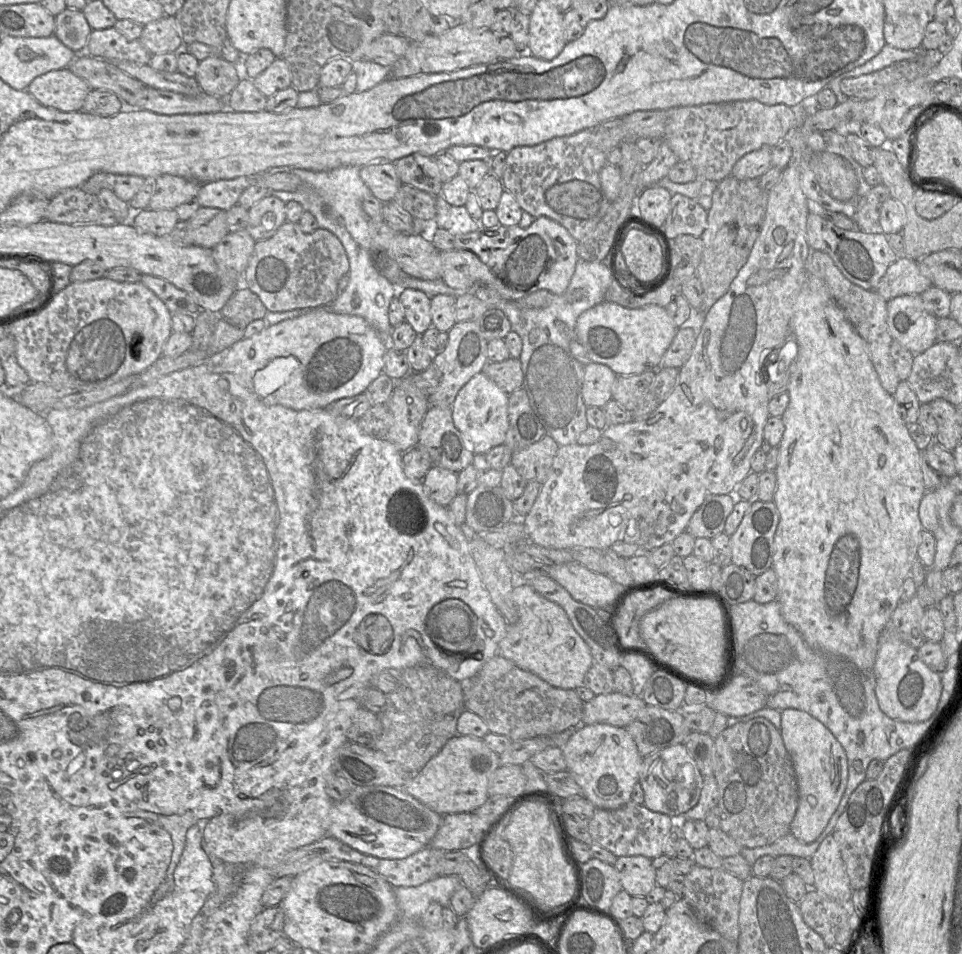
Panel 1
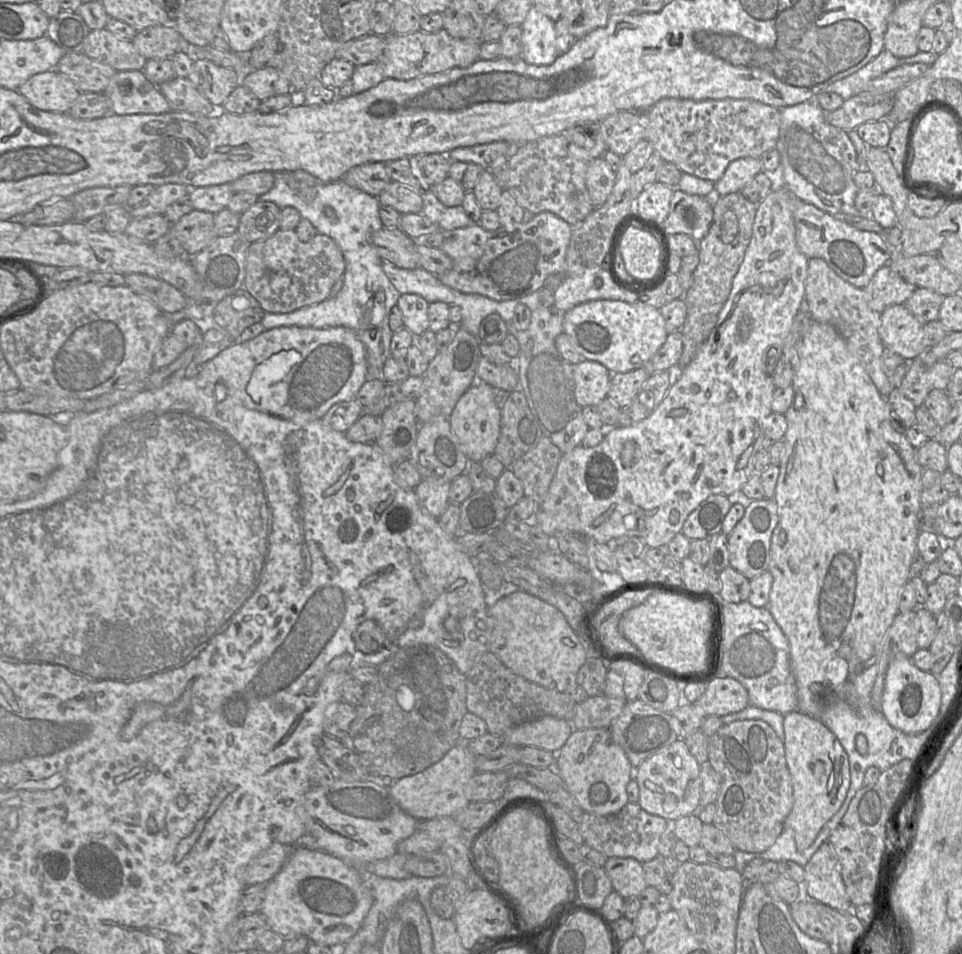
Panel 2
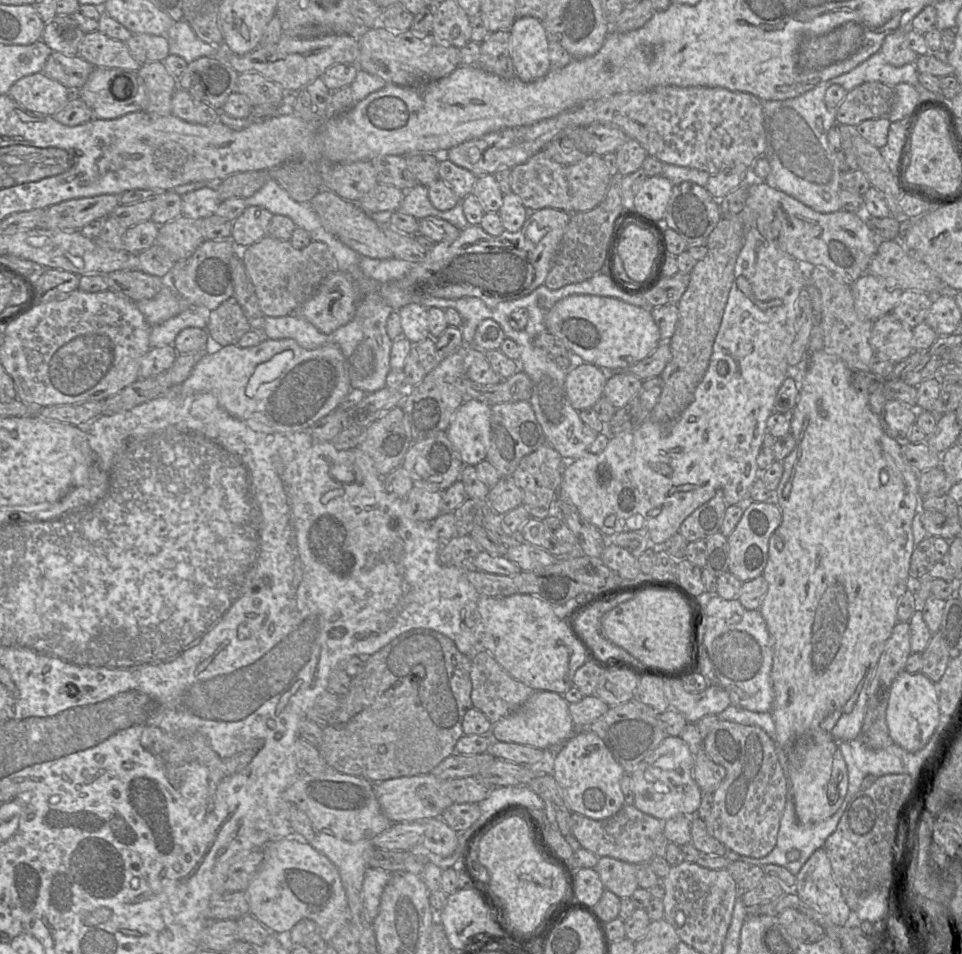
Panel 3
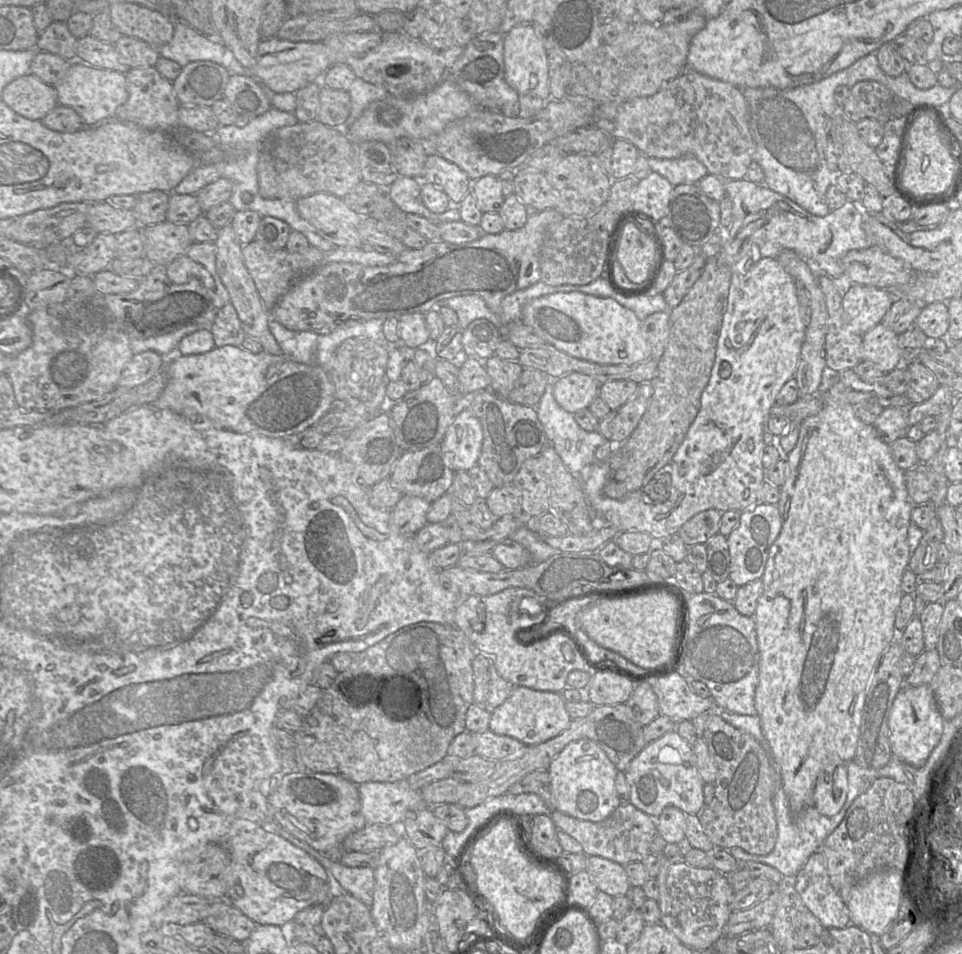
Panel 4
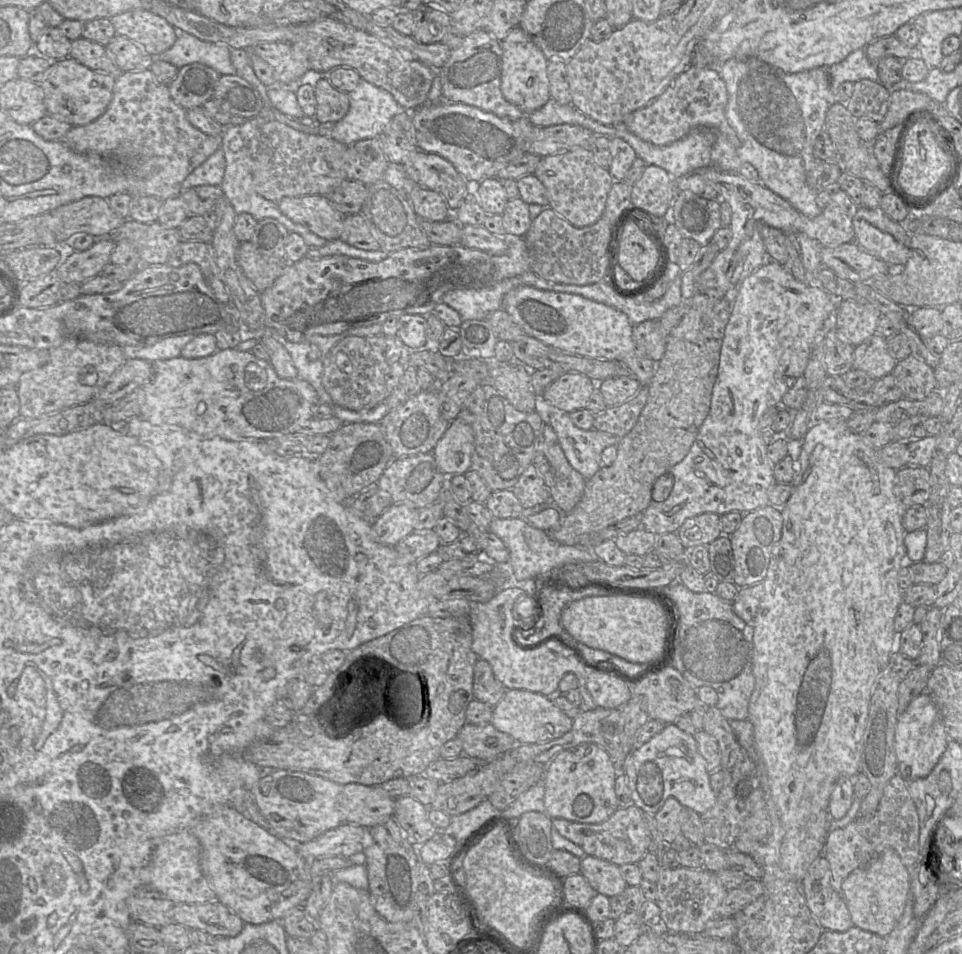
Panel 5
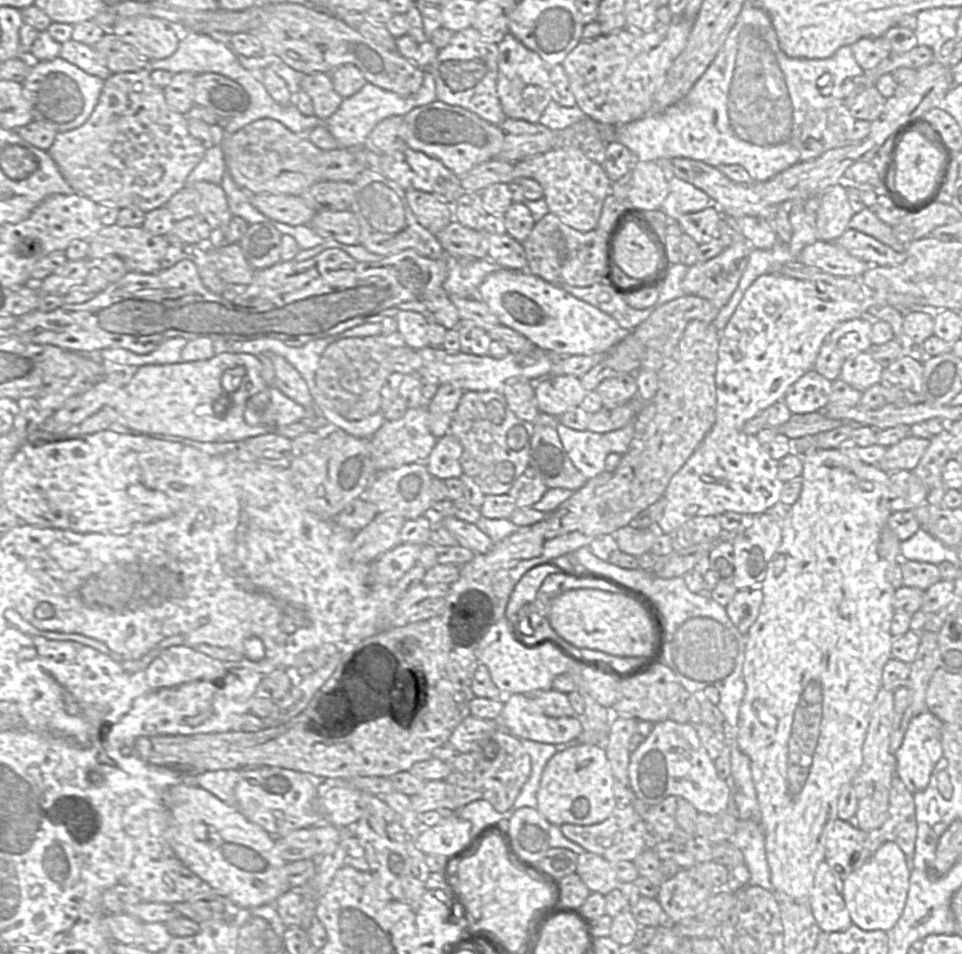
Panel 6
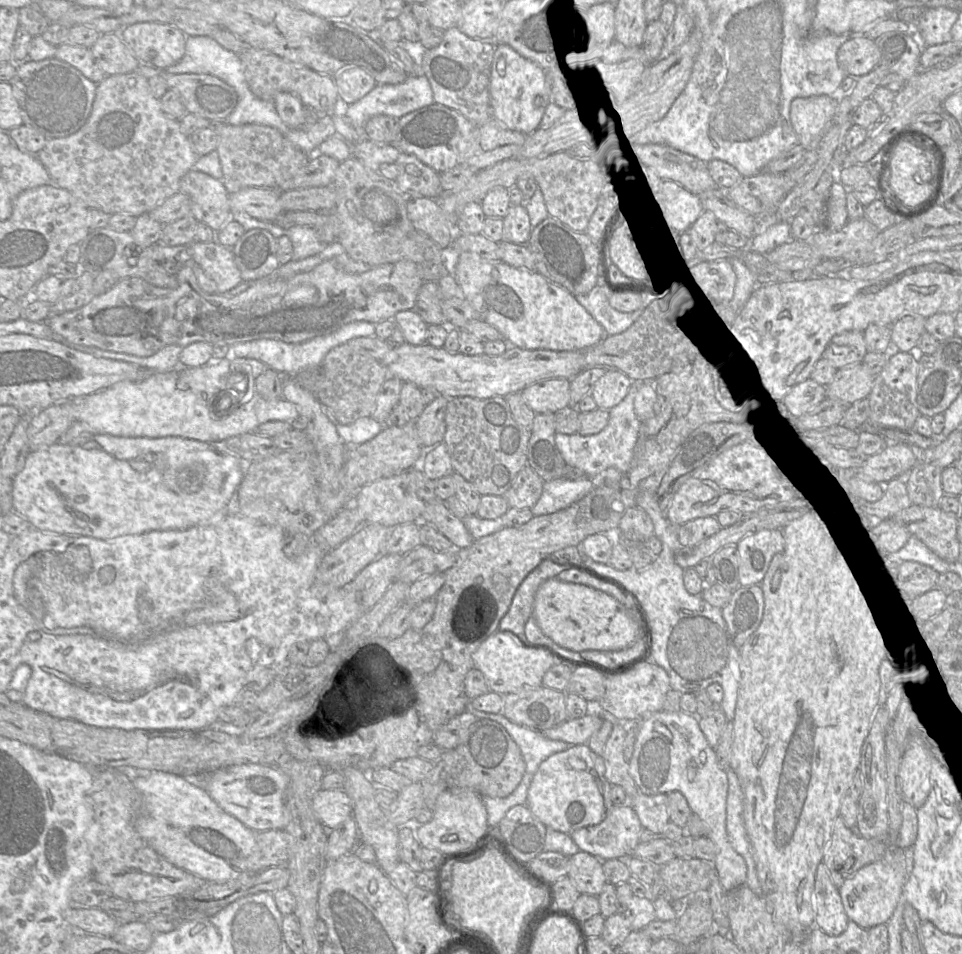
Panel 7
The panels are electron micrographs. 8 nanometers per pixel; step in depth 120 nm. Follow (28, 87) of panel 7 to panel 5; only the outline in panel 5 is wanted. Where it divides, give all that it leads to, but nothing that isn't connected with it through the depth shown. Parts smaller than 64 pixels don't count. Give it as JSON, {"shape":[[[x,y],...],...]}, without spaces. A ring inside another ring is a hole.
{"shape":[[[70,57],[52,61],[40,86],[44,92],[44,104],[48,115],[71,126],[87,125],[99,118],[107,109],[113,95],[115,78],[103,72],[93,71]]]}

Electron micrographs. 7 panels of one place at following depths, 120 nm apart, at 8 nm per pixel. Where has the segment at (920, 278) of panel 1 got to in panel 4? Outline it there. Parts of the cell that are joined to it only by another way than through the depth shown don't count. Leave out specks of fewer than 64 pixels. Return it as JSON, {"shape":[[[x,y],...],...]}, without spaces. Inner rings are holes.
{"shape":[[[850,284],[842,299],[844,322],[851,332],[864,336],[882,322],[895,299],[892,290]]]}

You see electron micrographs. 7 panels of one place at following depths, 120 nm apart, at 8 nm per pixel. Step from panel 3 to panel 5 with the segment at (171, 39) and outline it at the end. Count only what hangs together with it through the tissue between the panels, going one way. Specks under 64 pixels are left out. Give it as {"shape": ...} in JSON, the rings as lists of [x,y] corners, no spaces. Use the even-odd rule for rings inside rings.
{"shape":[[[176,29],[176,38],[171,48],[153,57],[178,69],[188,64],[202,63],[220,75],[236,74],[230,58],[231,48],[227,44],[203,41],[181,29]]]}

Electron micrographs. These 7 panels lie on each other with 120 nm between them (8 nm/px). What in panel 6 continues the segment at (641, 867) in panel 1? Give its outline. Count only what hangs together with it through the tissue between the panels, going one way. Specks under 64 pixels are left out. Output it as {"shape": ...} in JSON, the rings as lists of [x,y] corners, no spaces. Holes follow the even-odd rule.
{"shape":[[[586,851],[578,856],[575,873],[591,892],[605,896],[620,887],[613,864],[591,852]]]}

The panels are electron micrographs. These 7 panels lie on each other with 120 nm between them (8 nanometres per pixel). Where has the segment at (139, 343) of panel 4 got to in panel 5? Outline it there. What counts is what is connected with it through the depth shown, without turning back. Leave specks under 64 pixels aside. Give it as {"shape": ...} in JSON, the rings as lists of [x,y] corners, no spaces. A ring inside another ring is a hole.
{"shape":[[[192,334],[169,337],[150,346],[123,346],[122,349],[126,359],[138,358],[152,363],[157,360],[180,357],[182,349],[193,337],[195,336]]]}

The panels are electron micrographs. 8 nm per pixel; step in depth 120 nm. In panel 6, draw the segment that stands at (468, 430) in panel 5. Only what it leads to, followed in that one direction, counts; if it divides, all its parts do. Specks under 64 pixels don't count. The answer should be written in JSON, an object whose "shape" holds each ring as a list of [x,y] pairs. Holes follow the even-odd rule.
{"shape":[[[451,433],[437,440],[426,464],[429,473],[438,479],[459,478],[463,474],[460,458],[463,453],[461,442]]]}

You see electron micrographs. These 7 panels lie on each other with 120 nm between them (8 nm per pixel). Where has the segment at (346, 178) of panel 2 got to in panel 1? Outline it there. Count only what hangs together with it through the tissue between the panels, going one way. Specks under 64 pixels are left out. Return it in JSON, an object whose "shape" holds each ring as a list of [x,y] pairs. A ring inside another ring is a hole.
{"shape":[[[392,162],[370,163],[360,168],[359,174],[372,195],[382,203],[393,201],[402,185]]]}

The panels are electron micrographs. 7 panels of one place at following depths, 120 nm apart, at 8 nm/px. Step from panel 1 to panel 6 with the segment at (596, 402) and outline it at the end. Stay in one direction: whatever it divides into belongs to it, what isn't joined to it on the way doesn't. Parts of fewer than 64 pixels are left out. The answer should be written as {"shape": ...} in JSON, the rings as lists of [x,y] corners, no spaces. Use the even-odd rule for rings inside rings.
{"shape":[[[573,375],[542,378],[535,382],[534,390],[539,411],[556,418],[580,406],[588,393],[582,387],[580,379]]]}

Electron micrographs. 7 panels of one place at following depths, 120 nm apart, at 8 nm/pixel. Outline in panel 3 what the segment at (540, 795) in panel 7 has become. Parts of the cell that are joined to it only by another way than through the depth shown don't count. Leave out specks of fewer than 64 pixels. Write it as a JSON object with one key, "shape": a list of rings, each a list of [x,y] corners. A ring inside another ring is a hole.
{"shape":[[[578,729],[558,749],[554,760],[553,777],[562,791],[566,806],[572,813],[582,814],[594,820],[603,820],[615,815],[624,805],[621,779],[623,767],[615,760],[602,739],[589,729]]]}

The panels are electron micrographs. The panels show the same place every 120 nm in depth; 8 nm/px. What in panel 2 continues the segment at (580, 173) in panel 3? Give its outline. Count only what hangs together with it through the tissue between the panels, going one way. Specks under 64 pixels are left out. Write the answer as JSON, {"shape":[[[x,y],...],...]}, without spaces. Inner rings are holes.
{"shape":[[[603,157],[590,160],[586,171],[586,186],[594,208],[601,207],[612,192],[615,174]]]}

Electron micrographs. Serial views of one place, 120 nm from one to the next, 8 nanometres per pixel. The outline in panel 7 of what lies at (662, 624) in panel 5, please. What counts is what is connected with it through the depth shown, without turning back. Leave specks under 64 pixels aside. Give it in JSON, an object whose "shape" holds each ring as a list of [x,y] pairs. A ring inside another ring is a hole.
{"shape":[[[550,578],[537,590],[532,617],[557,645],[574,652],[617,651],[638,638],[638,623],[614,597],[582,584]]]}

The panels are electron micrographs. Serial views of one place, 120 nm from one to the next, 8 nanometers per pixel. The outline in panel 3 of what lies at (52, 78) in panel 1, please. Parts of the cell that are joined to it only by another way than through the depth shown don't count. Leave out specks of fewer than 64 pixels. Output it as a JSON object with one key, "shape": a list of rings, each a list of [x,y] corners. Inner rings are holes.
{"shape":[[[36,73],[16,81],[8,95],[30,112],[53,116],[67,104],[73,91],[43,73]]]}

